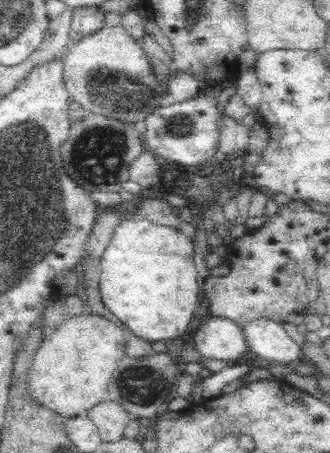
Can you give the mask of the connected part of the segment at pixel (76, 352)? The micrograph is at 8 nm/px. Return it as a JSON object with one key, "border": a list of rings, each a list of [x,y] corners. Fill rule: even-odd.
{"border":[[[83,313],[67,319],[55,329],[55,333],[51,333],[49,339],[41,341],[41,349],[35,352],[33,365],[29,369],[28,391],[43,407],[49,407],[63,417],[86,414],[97,403],[108,398],[107,388],[111,375],[126,354],[126,338],[117,325],[103,319],[101,315]]]}

